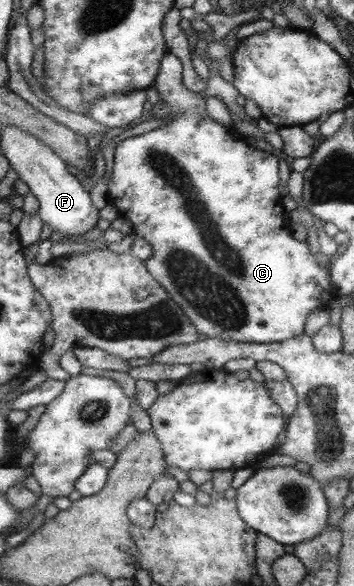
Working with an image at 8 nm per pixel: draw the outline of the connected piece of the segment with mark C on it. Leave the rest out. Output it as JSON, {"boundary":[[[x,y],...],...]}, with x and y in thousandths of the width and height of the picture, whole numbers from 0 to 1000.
{"boundary":[[[469,92],[458,102],[452,121],[444,125],[444,137],[427,148],[418,160],[435,169],[463,171],[463,181],[480,181],[477,206],[444,220],[424,222],[395,230],[353,235],[328,246],[319,261],[319,287],[302,312],[302,346],[322,350],[333,370],[362,374],[370,381],[376,399],[407,408],[427,422],[429,433],[412,440],[410,452],[424,468],[469,495],[469,500],[511,522],[514,534],[525,538],[556,558],[559,568],[585,572],[588,577],[616,577],[633,582],[667,582],[701,587],[774,587],[825,575],[853,572],[859,544],[881,527],[912,527],[927,524],[932,515],[952,505],[949,488],[938,481],[938,459],[932,447],[907,452],[893,444],[887,432],[864,411],[842,413],[819,401],[814,391],[814,367],[802,367],[802,357],[791,350],[785,333],[785,278],[757,259],[706,254],[689,244],[644,244],[633,234],[644,230],[644,220],[627,212],[599,206],[582,191],[573,189],[579,169],[562,159],[537,157],[514,148],[508,142],[508,101],[492,92]]]}

